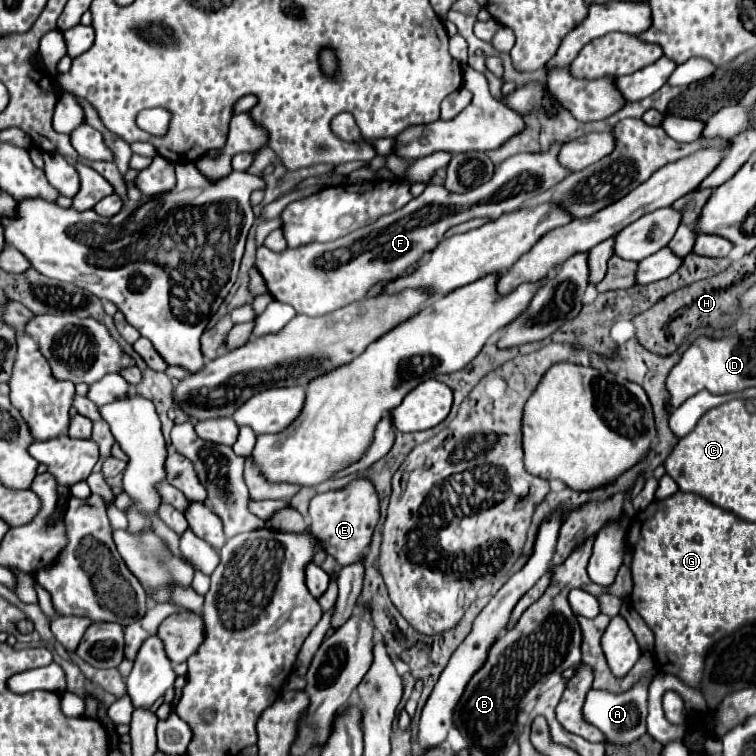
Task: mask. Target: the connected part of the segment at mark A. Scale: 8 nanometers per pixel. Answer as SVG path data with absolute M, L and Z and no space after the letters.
M643 676L639 678L627 692L623 694L613 694L607 690L597 690L591 688L587 692L585 704L583 704L583 718L591 726L599 728L603 732L605 744L617 744L617 746L627 746L641 738L647 732L647 688L649 688L649 678Z

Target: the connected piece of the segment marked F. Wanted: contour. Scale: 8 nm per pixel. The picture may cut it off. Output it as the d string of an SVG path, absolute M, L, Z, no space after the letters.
M553 142L547 152L525 152L511 156L495 168L489 182L463 194L451 194L443 186L429 184L423 194L407 202L407 206L385 214L373 224L353 230L355 234L347 234L345 238L333 242L311 242L297 248L285 248L283 252L273 252L259 246L255 266L263 274L275 300L291 304L297 314L329 314L351 302L363 300L373 284L403 274L407 266L417 262L425 252L431 252L449 228L481 216L495 220L503 212L519 210L525 200L559 184L567 174L571 174L571 170L557 160L561 146L563 142Z

